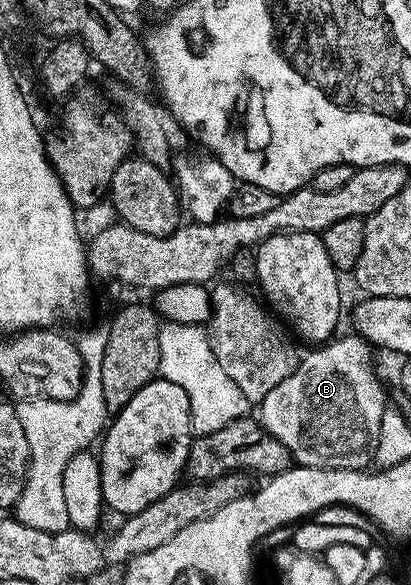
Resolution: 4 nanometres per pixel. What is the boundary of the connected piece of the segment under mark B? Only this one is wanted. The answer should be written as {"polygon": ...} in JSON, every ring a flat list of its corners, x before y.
{"polygon":[[351,336,327,341,319,345,300,368,294,369,284,380,274,383,272,392,262,395,260,425,284,448,288,448,291,459,304,466,315,466,325,470,366,470,369,462,375,461,380,440,381,418,388,409,386,390,374,371,372,347,364,338]]}

